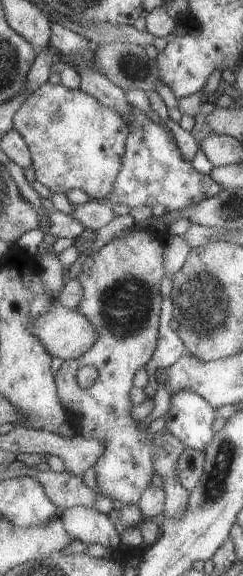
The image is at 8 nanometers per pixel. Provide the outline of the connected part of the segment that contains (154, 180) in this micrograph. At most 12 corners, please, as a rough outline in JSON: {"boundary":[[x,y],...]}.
{"boundary":[[135,109],[124,169],[103,202],[183,210],[225,190]]}

